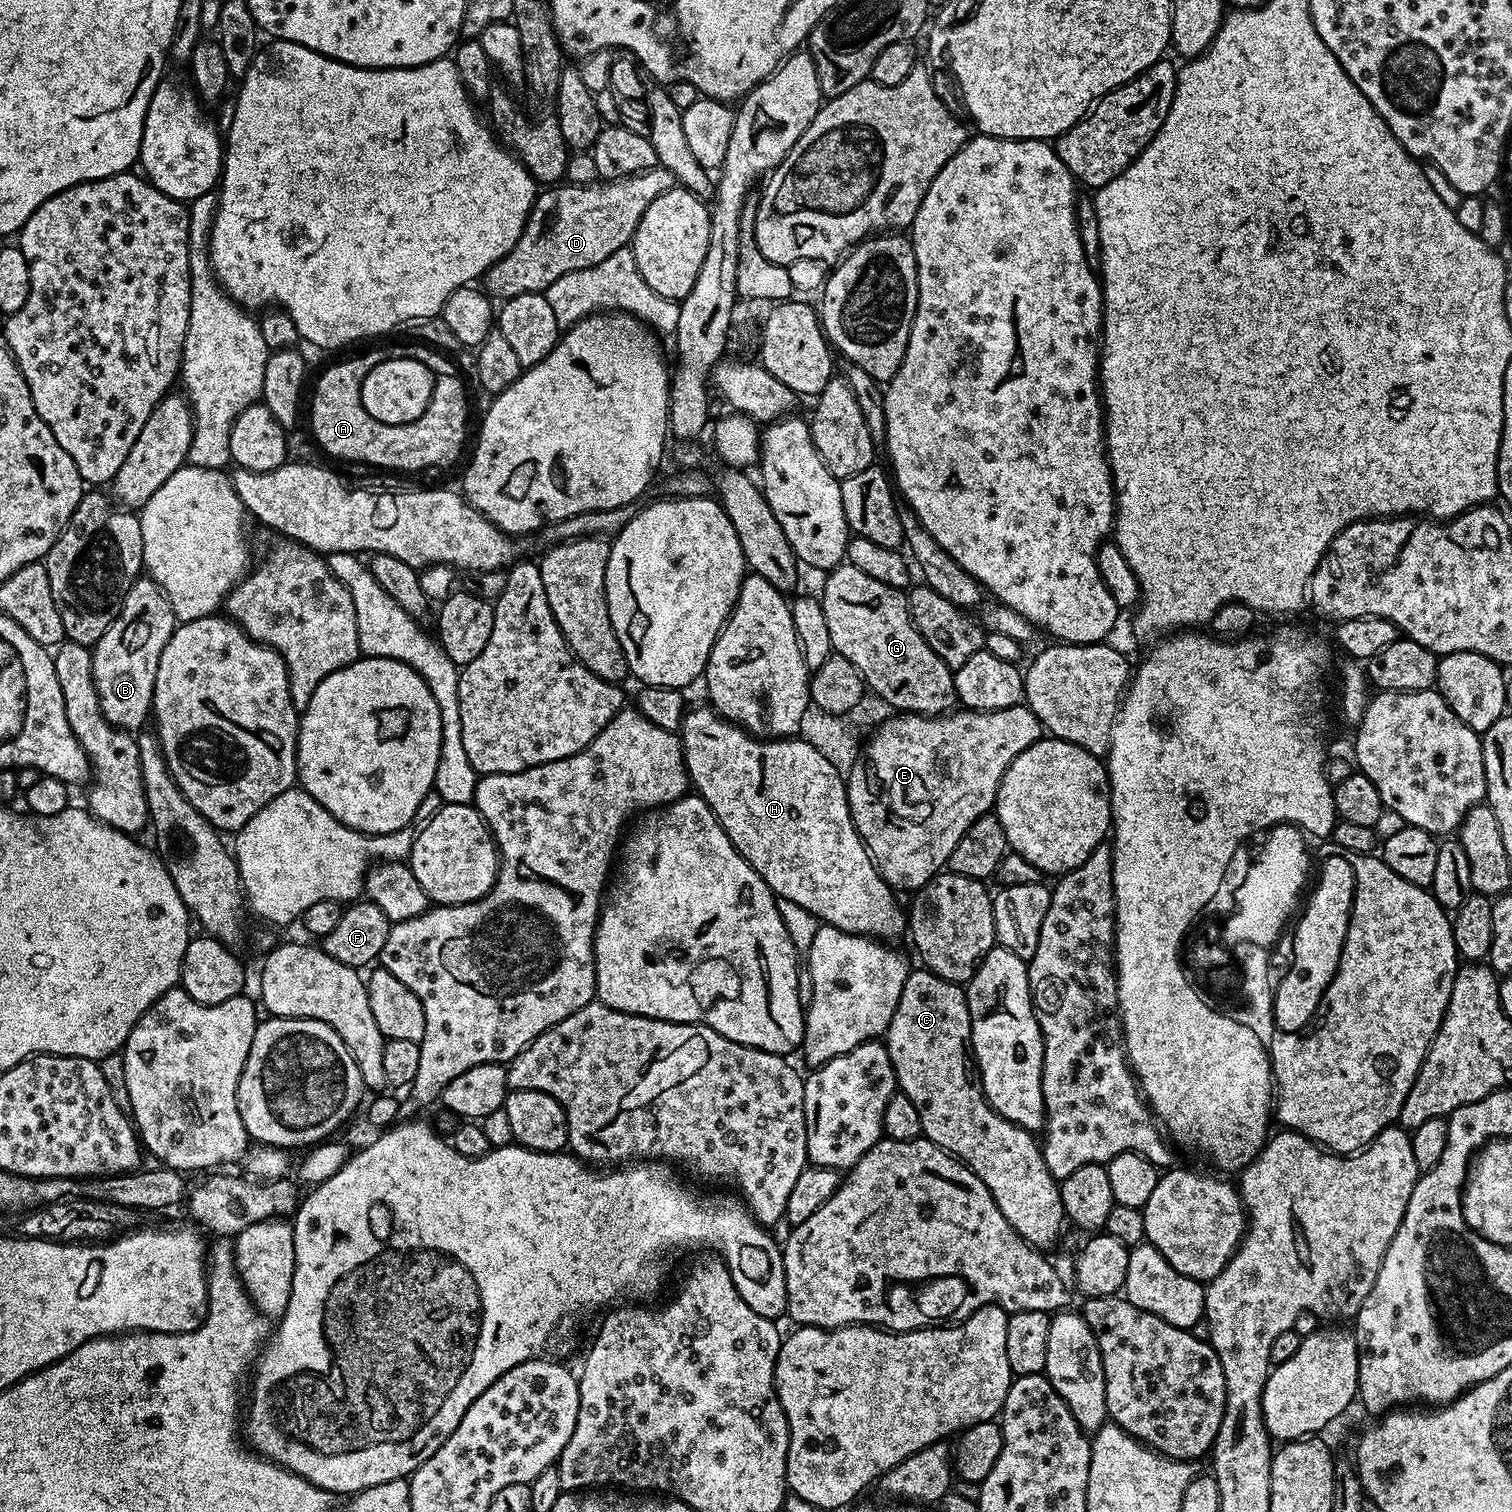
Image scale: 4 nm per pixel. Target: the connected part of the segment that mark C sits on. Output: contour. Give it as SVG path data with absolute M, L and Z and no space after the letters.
M927 970L919 971L909 971L902 986L902 998L898 998L898 1006L894 1010L894 1018L890 1018L890 1026L882 1037L899 1091L906 1093L910 1102L918 1106L923 1135L951 1156L955 1156L987 1186L998 1210L1002 1210L1002 1218L1010 1222L1012 1229L1027 1244L1048 1250L1059 1238L1060 1227L1065 1227L1066 1224L1060 1185L1046 1166L1037 1137L1014 1122L1002 1118L988 1105L974 1067L972 1019L965 989L955 980L947 980Z

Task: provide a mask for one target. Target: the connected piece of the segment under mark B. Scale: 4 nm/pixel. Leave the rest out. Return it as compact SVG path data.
M149 576L137 577L123 600L123 610L92 646L92 677L100 696L103 716L115 728L138 732L151 715L154 682L162 650L170 640L178 621L168 596Z

